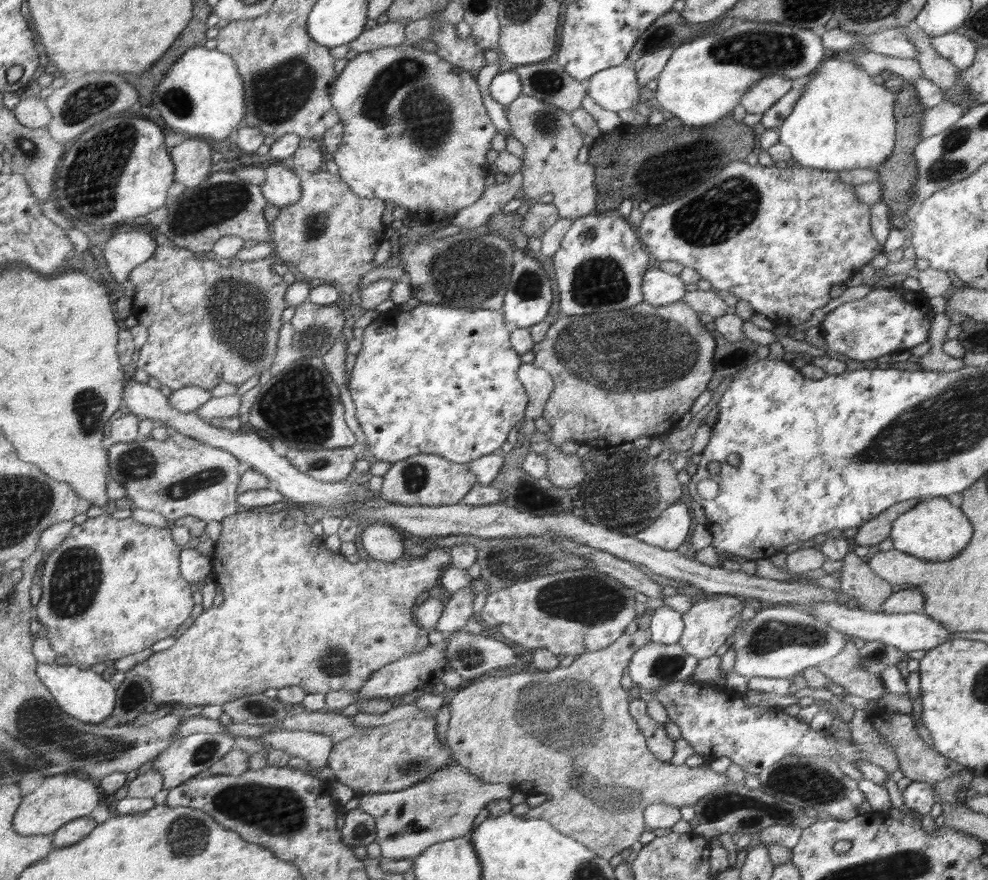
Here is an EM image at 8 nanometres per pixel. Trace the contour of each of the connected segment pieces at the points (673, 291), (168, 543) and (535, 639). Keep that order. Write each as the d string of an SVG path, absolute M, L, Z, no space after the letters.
M650 268L641 286L644 300L654 306L669 305L682 301L687 293L686 284L677 274L667 273L659 268Z
M103 514L99 517L88 518L85 523L76 525L72 533L68 535L68 539L64 541L64 544L60 545L58 550L52 553L46 561L46 568L42 577L42 599L36 606L38 619L44 626L44 635L50 638L54 650L56 650L60 656L66 656L71 661L72 665L90 669L94 664L102 664L102 662L108 662L108 660L117 661L121 658L126 658L126 656L132 656L132 654L152 648L156 642L164 640L164 638L176 636L176 632L178 632L180 626L192 616L194 606L196 606L196 599L194 596L196 588L192 586L192 582L188 581L181 572L181 556L183 549L183 546L180 546L180 544L176 542L171 526L160 528L158 526L141 524L133 517L117 520Z
M568 570L549 576L540 576L514 583L493 593L487 593L486 603L477 614L480 623L496 627L500 634L530 651L544 648L558 656L578 657L581 654L602 650L613 644L634 620L634 594L632 588L622 586L616 578L596 570Z

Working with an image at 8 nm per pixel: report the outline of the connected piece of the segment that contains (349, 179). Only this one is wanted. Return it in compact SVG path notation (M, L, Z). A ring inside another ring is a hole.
M404 42L398 46L380 47L378 50L358 53L348 61L340 75L337 76L332 103L336 107L338 114L341 115L340 123L345 126L341 146L333 154L332 160L338 166L337 174L348 183L350 190L353 190L354 194L369 199L379 198L388 202L391 206L402 206L402 208L408 210L410 218L419 220L424 224L440 224L445 219L450 220L457 216L462 209L465 209L466 206L473 205L474 202L480 200L480 194L484 192L484 178L486 178L486 172L488 172L484 154L490 150L490 140L493 140L494 136L496 136L496 126L492 124L492 120L486 114L478 82L470 76L470 72L467 70L455 67L453 63L446 62L441 55L414 47L409 42Z

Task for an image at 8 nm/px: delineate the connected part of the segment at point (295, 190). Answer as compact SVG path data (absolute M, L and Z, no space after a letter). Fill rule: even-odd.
M278 163L265 167L265 179L261 187L271 204L281 208L296 205L301 200L300 194L304 192L296 172Z

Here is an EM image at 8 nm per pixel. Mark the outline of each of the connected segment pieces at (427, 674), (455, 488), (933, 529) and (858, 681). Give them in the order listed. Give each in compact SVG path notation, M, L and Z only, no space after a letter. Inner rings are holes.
M429 643L425 649L418 651L418 653L406 655L397 661L391 662L384 668L378 669L360 690L354 691L356 693L354 700L384 699L396 694L404 695L412 693L414 690L422 690L422 692L430 693L435 684L442 682L444 671L451 669L449 657L445 650L445 643L440 645Z
M422 454L406 461L392 463L383 475L382 489L378 492L381 500L390 503L416 506L447 506L459 504L478 483L478 477L469 470L469 464L458 464L438 454Z
M946 497L925 498L894 521L890 538L894 549L921 560L942 563L952 561L968 546L972 538L970 519Z
M849 638L842 652L833 660L824 661L816 668L825 674L831 682L842 685L846 692L858 695L865 699L880 699L887 694L887 689L881 678L873 679L870 672L862 668L861 652L854 646L854 638Z

